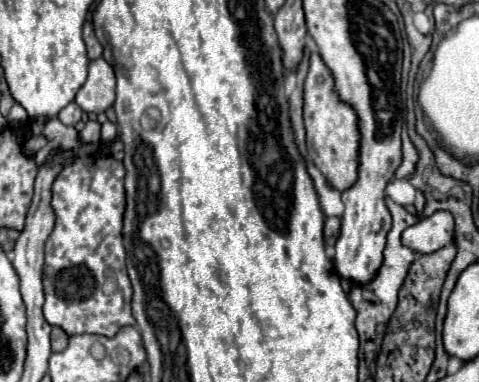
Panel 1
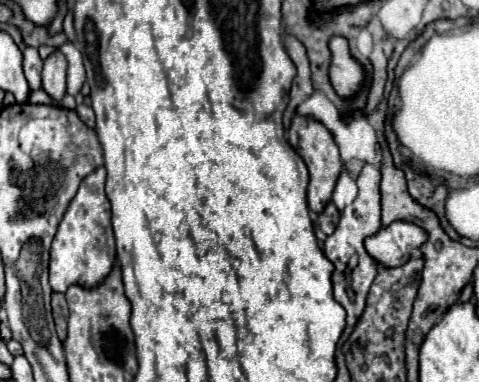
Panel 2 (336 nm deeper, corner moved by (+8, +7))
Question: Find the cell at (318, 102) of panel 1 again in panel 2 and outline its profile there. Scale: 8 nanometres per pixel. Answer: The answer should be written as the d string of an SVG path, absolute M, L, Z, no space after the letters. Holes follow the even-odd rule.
M294 116L292 124L290 124L290 130L288 130L288 142L302 156L302 160L306 162L308 172L310 172L308 206L314 212L322 212L324 206L330 202L332 190L334 190L336 180L340 176L340 170L342 170L342 160L340 160L340 154L338 154L338 146L334 142L334 136L332 136L332 132L322 122L314 120L310 116Z

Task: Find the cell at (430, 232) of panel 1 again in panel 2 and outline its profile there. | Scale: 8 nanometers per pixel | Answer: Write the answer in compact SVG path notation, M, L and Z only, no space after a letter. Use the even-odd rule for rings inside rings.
M392 222L386 228L380 228L374 236L364 240L364 246L376 262L384 266L402 266L410 260L410 250L420 248L428 240L428 234L424 228L412 224L412 222Z

